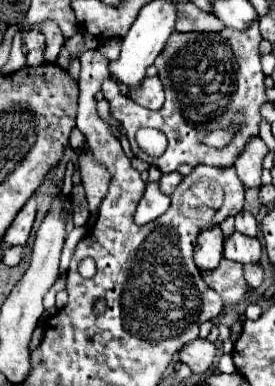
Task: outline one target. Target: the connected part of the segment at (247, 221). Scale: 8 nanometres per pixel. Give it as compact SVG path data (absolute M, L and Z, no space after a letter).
M240 210L240 214L236 214L236 230L240 230L246 236L258 236L254 214L248 210Z

